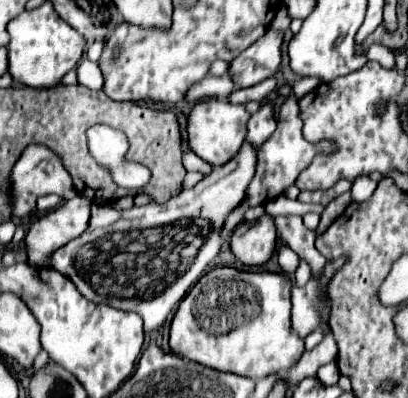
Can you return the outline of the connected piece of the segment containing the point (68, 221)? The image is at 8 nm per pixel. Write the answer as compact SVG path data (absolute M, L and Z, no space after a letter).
M77 195L69 201L63 201L57 209L49 211L37 223L31 225L25 243L27 245L28 264L49 267L48 260L57 247L77 239L81 231L89 225L91 201Z

